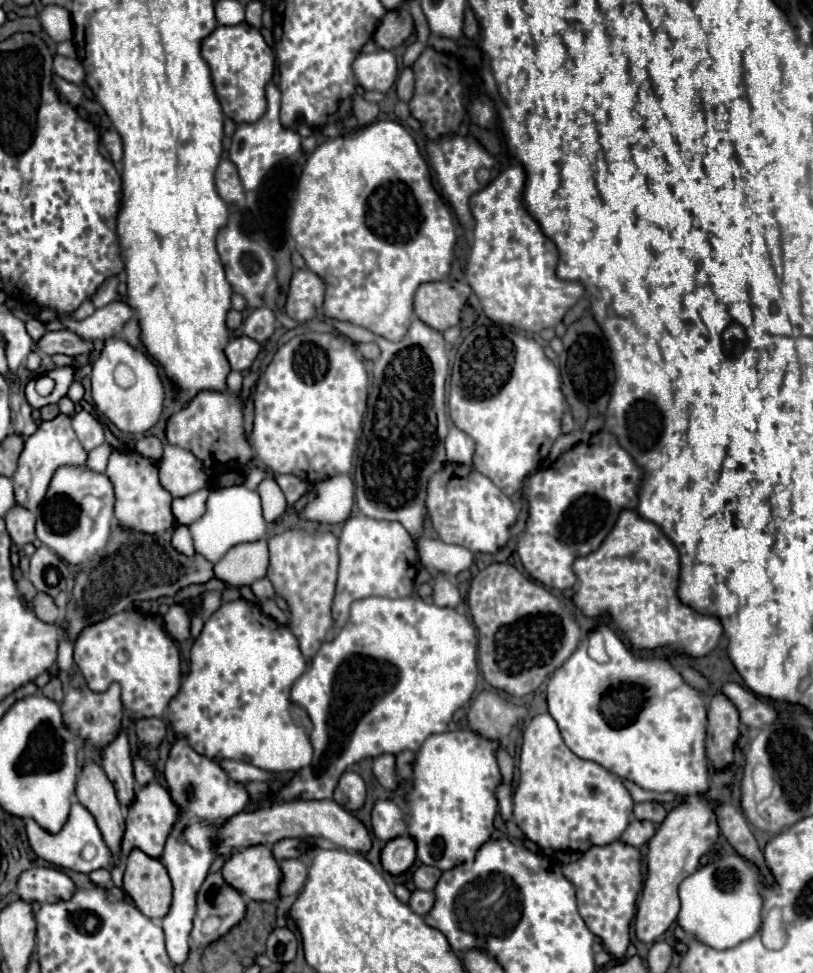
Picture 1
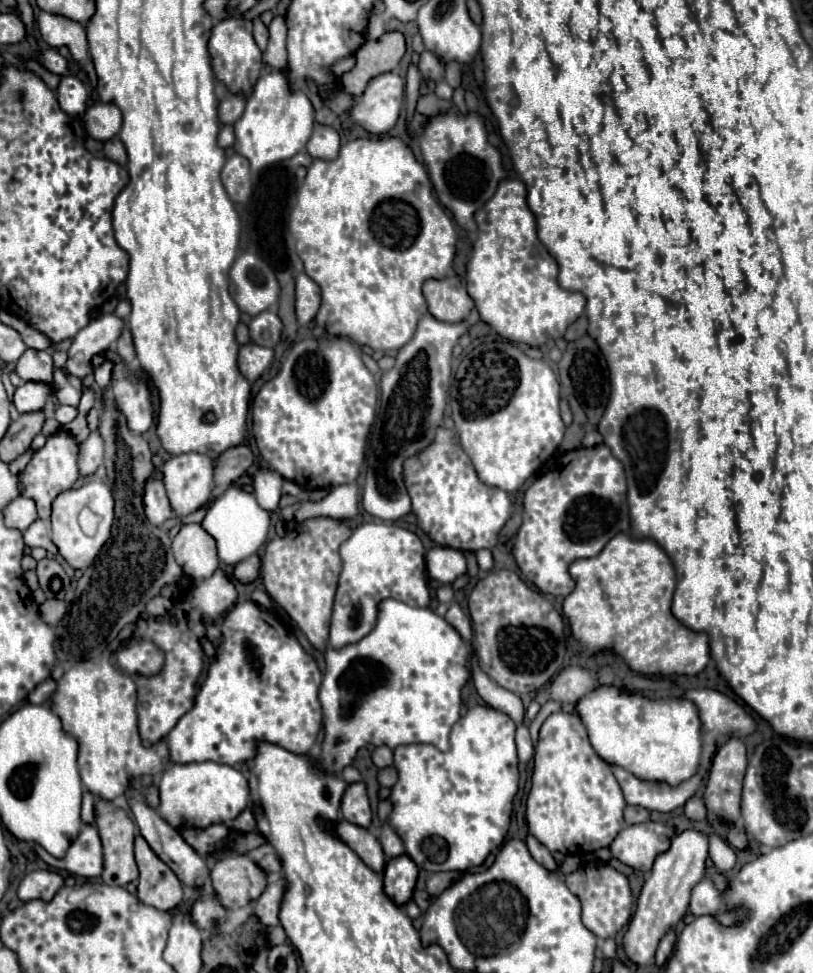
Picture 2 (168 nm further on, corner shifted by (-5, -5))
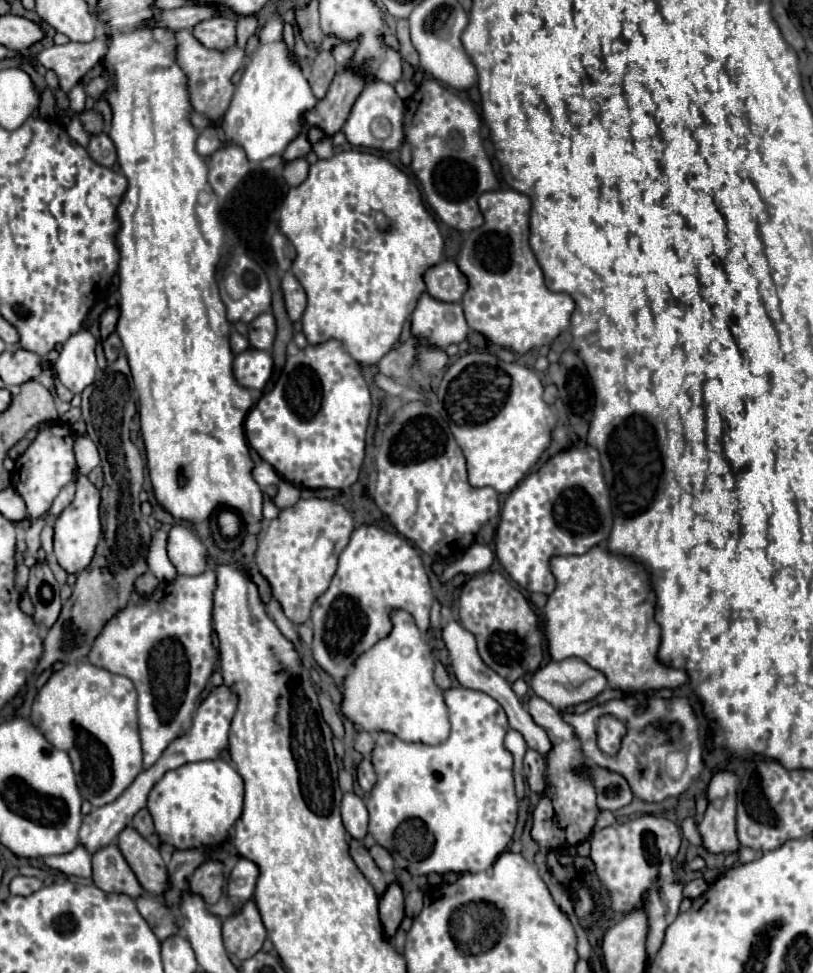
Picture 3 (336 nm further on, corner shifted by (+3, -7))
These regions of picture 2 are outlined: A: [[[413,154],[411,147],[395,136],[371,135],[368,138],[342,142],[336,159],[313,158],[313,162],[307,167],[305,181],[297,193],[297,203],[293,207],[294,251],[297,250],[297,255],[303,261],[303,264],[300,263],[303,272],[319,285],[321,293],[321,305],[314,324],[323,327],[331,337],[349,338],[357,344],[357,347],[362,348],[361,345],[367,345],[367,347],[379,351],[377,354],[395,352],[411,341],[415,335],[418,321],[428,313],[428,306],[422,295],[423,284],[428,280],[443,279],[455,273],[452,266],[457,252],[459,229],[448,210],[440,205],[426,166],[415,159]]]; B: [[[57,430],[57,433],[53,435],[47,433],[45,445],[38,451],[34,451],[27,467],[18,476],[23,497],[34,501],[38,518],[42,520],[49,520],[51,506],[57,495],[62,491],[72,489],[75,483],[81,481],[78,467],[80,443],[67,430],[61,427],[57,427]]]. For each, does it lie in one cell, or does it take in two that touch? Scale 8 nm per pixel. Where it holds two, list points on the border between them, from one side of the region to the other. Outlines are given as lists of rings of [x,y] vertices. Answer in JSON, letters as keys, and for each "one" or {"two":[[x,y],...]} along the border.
{"A":"one","B":"one"}

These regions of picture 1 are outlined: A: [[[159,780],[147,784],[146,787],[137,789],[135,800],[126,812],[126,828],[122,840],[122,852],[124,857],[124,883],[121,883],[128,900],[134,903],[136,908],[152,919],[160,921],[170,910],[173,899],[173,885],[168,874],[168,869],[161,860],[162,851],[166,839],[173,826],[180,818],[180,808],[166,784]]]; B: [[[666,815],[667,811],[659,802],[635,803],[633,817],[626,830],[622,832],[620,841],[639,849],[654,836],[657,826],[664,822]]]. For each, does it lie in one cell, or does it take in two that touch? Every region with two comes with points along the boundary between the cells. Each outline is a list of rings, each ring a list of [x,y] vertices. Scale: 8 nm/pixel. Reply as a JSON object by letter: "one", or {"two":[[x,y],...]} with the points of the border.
{"A":{"two":[[125,857],[134,847],[137,847],[149,855],[160,858]]},"B":{"two":[[632,818],[648,819],[656,826]]}}

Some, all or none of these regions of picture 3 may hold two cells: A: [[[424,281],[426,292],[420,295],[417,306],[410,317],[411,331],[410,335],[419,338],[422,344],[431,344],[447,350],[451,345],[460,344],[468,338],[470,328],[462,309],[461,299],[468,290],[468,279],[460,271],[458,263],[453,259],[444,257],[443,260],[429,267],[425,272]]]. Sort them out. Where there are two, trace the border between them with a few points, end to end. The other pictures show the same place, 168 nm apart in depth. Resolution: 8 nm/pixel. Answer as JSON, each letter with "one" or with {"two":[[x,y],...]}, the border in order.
{"A":{"two":[[426,292],[441,300],[460,302]]}}

